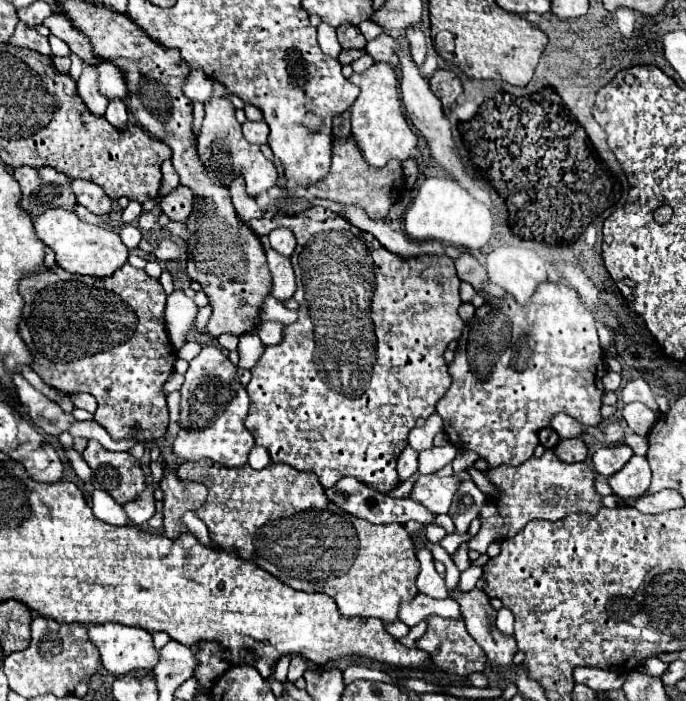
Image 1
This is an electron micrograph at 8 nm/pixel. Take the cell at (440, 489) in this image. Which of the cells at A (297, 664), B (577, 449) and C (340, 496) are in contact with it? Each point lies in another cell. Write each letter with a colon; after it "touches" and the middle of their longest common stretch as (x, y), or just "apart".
A: apart
B: apart
C: touches (422, 505)

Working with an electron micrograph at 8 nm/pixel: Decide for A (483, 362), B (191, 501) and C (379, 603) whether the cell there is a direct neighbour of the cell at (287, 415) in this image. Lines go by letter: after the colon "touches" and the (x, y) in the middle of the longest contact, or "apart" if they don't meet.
A: touches (447, 388)
B: apart
C: touches (301, 470)

